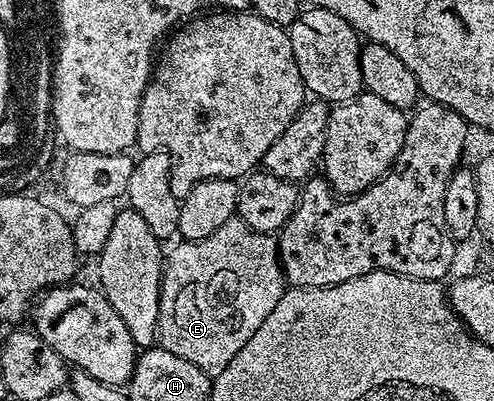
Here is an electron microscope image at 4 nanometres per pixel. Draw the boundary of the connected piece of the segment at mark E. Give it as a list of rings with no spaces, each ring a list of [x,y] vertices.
[[[233,216],[223,226],[217,227],[209,239],[180,240],[178,244],[165,257],[157,345],[181,359],[189,359],[189,363],[201,367],[201,371],[213,379],[229,367],[229,359],[249,343],[249,335],[265,323],[269,311],[273,311],[277,299],[281,299],[285,278],[279,265],[279,243],[272,234],[254,233],[238,216]]]

